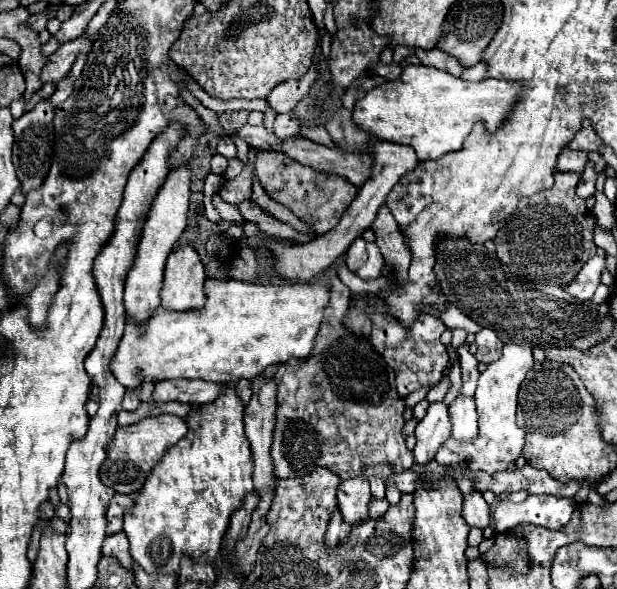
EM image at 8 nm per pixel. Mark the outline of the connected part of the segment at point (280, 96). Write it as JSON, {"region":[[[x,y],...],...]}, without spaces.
{"region":[[[320,45],[314,51],[314,65],[310,67],[308,77],[304,77],[300,83],[280,83],[280,87],[276,91],[272,91],[272,95],[267,98],[270,107],[276,113],[290,113],[294,109],[294,105],[308,93],[310,85],[316,79],[316,57],[318,57],[318,53],[320,53]]]}

